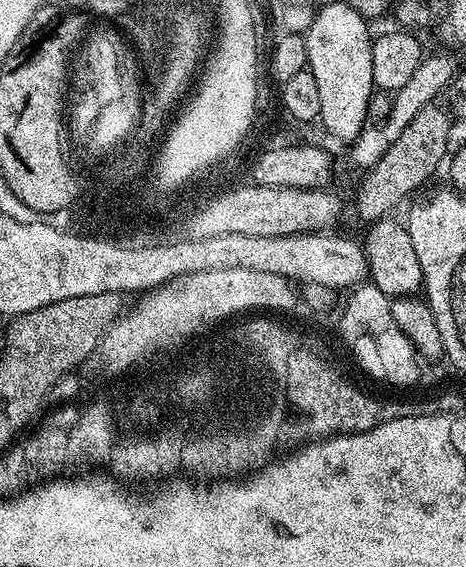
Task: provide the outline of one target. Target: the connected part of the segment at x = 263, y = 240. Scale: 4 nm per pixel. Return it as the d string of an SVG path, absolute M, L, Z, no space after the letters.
M319 231L317 233L293 233L292 235L284 235L283 237L257 237L256 235L240 235L239 237L230 237L230 245L226 245L226 261L230 261L230 265L254 265L254 269L267 270L275 275L284 276L291 283L305 283L306 285L319 285L320 287L328 287L335 291L349 291L355 285L361 285L367 280L368 270L366 267L366 251L361 244L358 245L350 237L336 237L335 232Z

